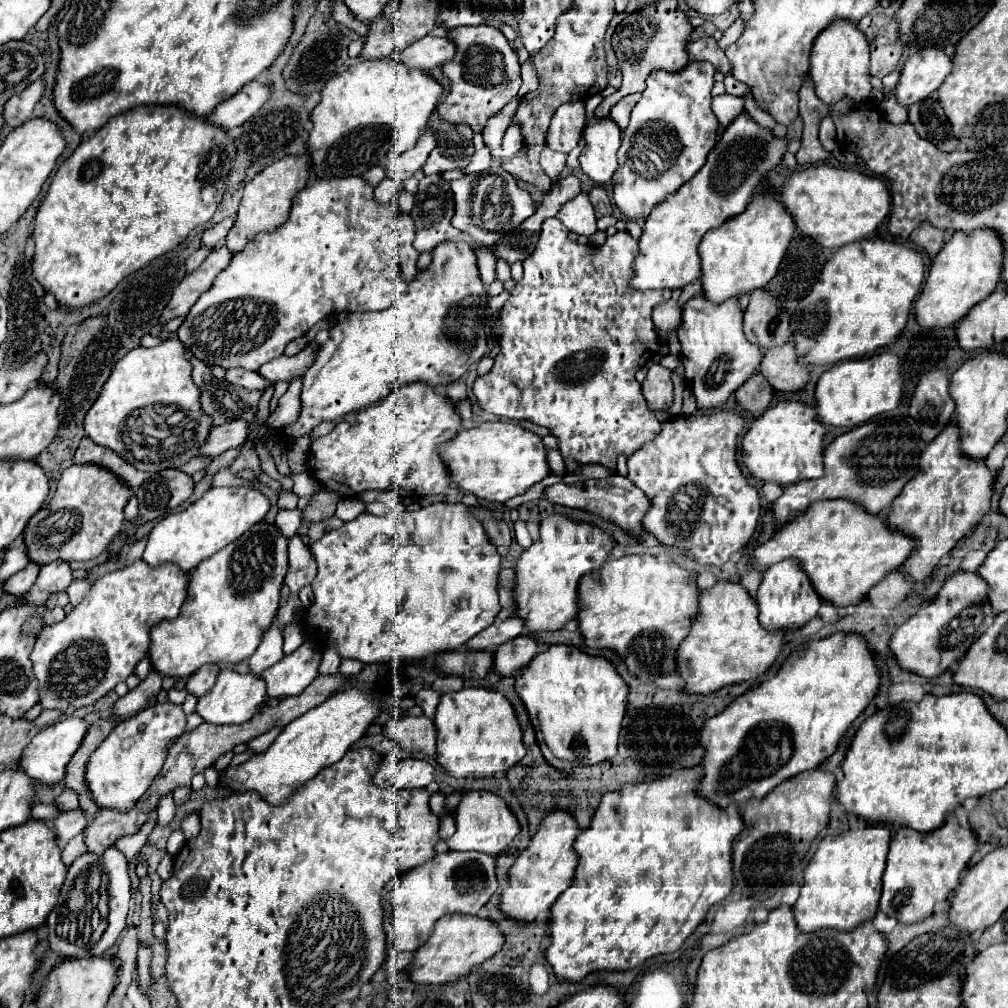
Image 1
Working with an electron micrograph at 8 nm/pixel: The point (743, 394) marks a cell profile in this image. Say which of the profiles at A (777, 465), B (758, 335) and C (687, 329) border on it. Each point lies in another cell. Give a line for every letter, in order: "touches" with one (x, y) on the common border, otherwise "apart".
A: touches (762, 412)
B: apart
C: touches (744, 381)

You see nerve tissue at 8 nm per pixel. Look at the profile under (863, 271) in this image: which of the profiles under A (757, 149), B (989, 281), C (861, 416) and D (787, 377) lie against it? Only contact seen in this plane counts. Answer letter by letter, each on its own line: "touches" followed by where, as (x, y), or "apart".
A: apart
B: touches (918, 293)
C: touches (855, 358)
D: touches (796, 357)

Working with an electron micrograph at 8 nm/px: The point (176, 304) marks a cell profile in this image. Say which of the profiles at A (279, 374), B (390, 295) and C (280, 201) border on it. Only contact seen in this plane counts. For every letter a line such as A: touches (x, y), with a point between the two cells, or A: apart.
A: apart
B: touches (210, 287)
C: touches (227, 249)

